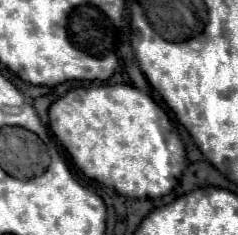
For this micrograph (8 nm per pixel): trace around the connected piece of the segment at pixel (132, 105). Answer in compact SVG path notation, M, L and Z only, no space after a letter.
M130 84L71 89L49 107L49 127L91 179L133 199L157 199L173 189L169 151L159 127L157 103Z

